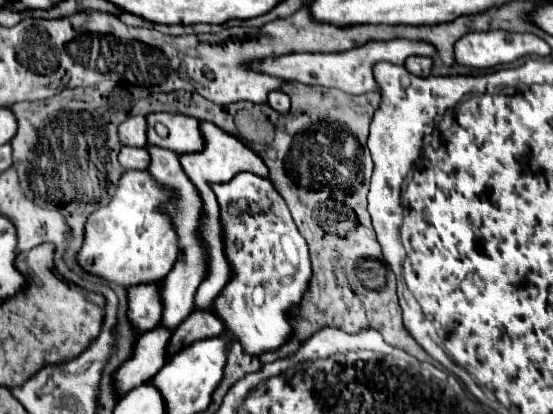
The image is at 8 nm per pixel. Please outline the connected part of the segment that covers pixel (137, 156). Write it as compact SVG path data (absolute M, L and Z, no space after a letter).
M123 146L121 154L119 154L119 162L125 170L147 170L149 168L149 152L147 146L143 148L133 148L133 146Z

